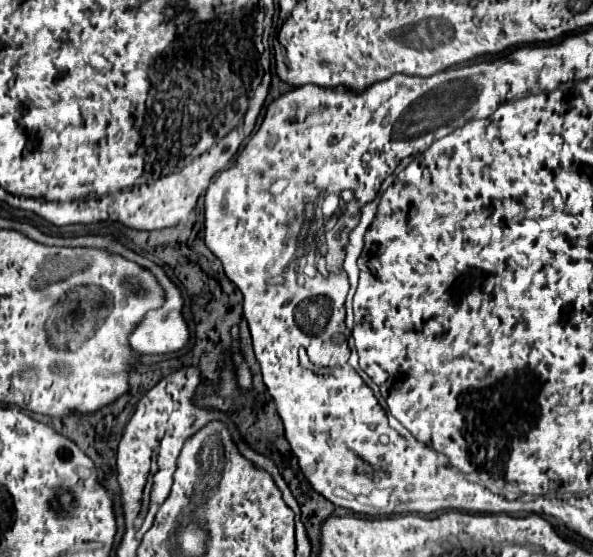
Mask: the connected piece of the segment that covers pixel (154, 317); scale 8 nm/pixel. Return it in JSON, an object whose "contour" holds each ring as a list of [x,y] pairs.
{"contour":[[[168,278],[164,284],[164,304],[144,316],[128,336],[138,354],[172,354],[188,344],[188,326],[182,318],[182,294]]]}

